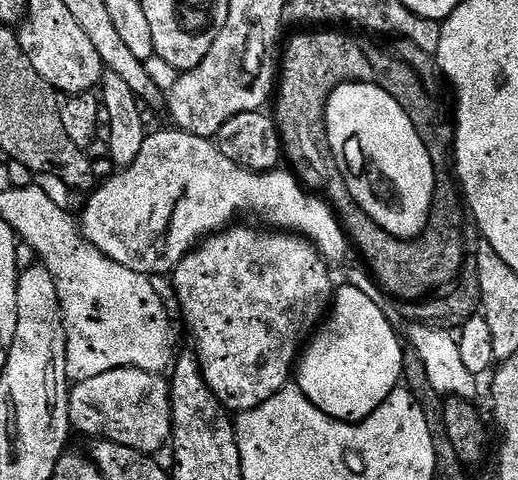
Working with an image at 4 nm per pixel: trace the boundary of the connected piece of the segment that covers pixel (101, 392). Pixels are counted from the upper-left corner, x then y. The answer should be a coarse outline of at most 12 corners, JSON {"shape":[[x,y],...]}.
{"shape":[[136,368],[80,380],[76,433],[145,453],[171,439],[171,390]]}

